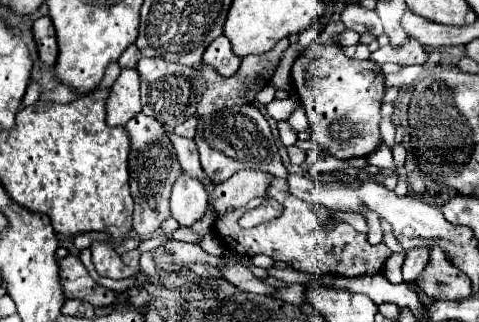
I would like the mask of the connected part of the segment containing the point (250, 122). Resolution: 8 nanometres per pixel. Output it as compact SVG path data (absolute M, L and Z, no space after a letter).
M247 103L241 107L213 113L209 117L201 117L195 133L195 143L201 155L201 167L213 185L223 183L233 173L245 167L265 169L275 177L287 177L287 169L283 167L281 157L277 153L277 145L273 141L269 123L255 105Z

